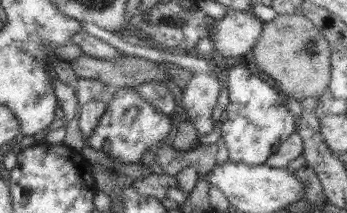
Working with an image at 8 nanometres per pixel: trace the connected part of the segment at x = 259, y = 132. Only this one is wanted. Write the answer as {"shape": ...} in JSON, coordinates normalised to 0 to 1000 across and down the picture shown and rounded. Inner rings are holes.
{"shape":[[[709,310],[666,315],[654,390],[660,488],[634,601],[660,751],[712,775],[764,770],[793,690],[850,624],[853,559],[818,493],[818,451],[801,437],[798,413],[723,343]]]}

